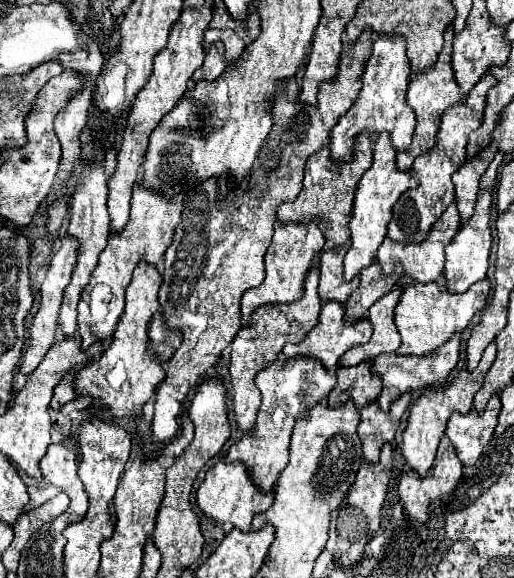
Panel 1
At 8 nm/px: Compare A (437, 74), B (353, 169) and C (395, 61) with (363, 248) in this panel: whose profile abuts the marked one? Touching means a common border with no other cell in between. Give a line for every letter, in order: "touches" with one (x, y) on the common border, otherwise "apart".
A: touches (399, 168)
B: touches (355, 190)
C: touches (389, 139)

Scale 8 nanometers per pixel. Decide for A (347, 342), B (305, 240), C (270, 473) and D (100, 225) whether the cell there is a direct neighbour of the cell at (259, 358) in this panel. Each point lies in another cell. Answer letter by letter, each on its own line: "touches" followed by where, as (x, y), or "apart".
A: touches (306, 333)
B: touches (284, 302)
C: touches (260, 396)
D: apart

